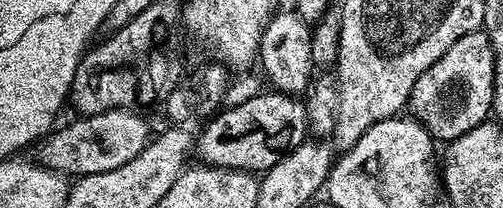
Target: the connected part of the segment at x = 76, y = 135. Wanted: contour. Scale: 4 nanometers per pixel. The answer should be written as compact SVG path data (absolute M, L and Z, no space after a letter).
M110 109L74 118L75 121L57 133L48 134L38 146L37 159L48 169L67 177L101 174L124 166L139 154L151 138L148 123L136 110Z

